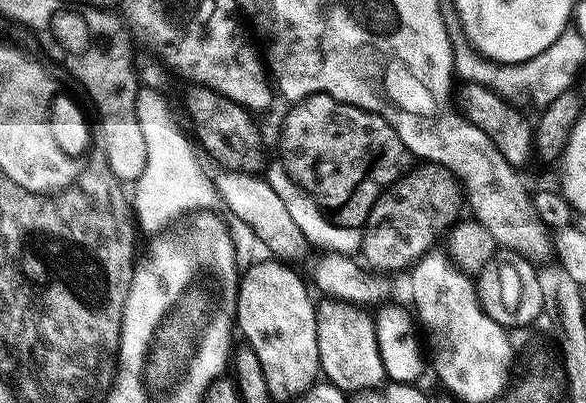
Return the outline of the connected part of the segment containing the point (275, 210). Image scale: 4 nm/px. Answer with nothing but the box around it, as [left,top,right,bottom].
[216,171,304,257]

